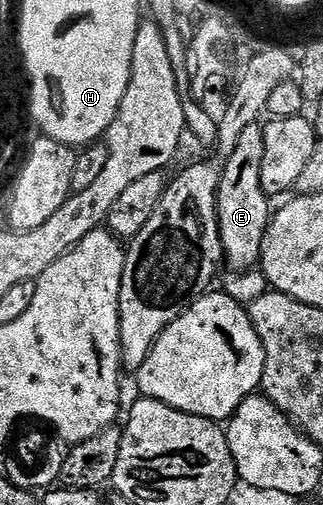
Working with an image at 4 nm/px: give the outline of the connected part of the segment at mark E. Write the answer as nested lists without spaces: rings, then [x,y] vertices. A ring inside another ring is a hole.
[[[260,124],[248,125],[240,135],[234,154],[227,161],[222,173],[217,193],[217,230],[221,236],[221,251],[224,260],[229,261],[228,268],[233,271],[252,270],[261,260],[263,235],[269,226],[271,208],[269,209],[270,194],[263,191],[261,172],[263,171],[263,128]]]

